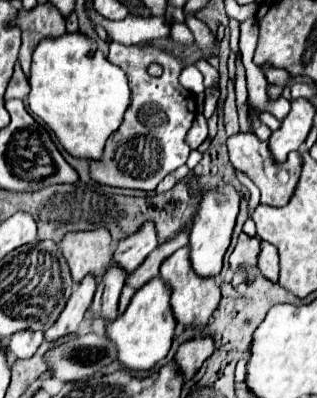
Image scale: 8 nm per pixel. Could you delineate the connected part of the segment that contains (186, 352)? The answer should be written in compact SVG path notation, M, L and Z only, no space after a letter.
M200 337L182 343L174 355L174 363L178 365L178 373L182 373L182 379L190 381L202 367L202 363L212 355L212 351L214 351L212 337Z

